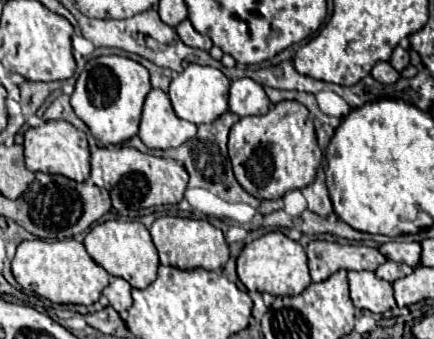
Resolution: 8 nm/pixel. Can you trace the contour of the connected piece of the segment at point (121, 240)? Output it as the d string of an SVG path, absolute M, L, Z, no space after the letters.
M114 219L106 221L106 223L98 223L86 235L84 247L86 247L88 255L100 267L104 267L110 275L126 279L136 289L144 289L156 279L156 273L160 267L158 251L154 249L154 243L150 241L148 229L140 221Z

